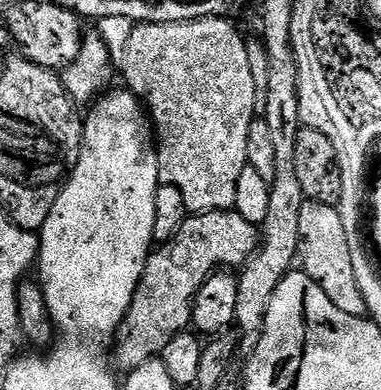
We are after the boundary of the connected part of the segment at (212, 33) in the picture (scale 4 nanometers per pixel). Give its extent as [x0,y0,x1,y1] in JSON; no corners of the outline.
[120,17,256,214]

